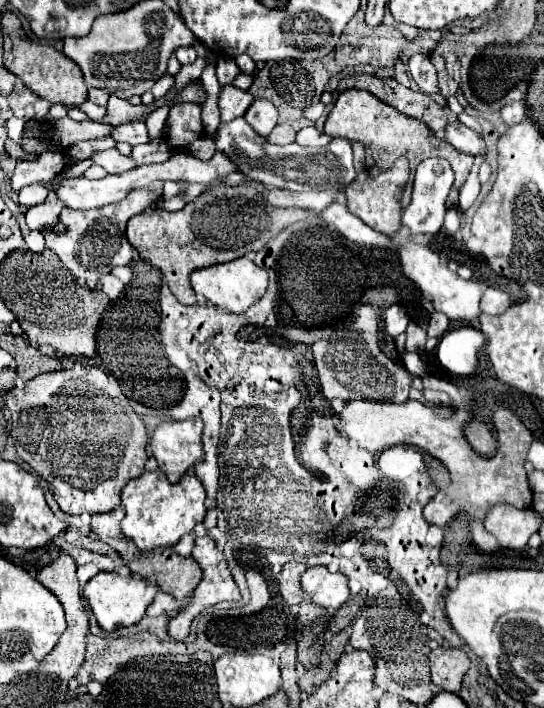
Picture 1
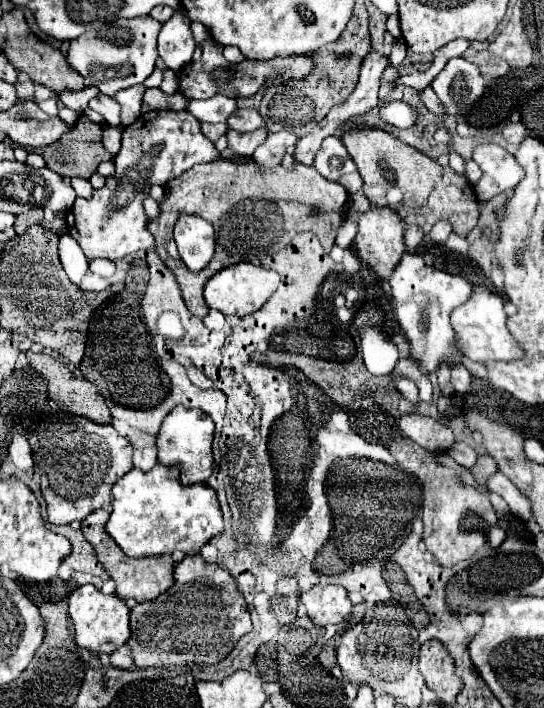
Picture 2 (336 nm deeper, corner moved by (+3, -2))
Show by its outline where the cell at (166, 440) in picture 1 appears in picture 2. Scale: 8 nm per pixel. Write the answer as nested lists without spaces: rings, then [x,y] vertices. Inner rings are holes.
[[[175,406],[163,420],[161,430],[157,434],[157,450],[159,450],[159,462],[165,466],[179,466],[181,470],[181,484],[199,484],[205,482],[213,472],[213,442],[215,424],[205,412],[201,410],[189,410],[183,406]]]

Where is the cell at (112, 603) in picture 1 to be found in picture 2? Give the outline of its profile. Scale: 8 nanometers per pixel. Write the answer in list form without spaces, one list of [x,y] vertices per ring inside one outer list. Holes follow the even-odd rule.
[[[85,584],[85,586],[77,588],[67,598],[67,602],[69,602],[69,618],[71,618],[71,624],[73,624],[73,636],[75,636],[75,642],[77,642],[79,648],[85,648],[95,656],[111,654],[121,644],[125,644],[127,638],[131,636],[129,608],[115,594],[107,596],[107,594],[99,592],[93,584]]]

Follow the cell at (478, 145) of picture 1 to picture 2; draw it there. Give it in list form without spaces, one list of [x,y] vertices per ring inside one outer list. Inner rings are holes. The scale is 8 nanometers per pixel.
[[[499,144],[475,146],[473,160],[483,170],[483,178],[477,182],[475,194],[485,200],[489,200],[491,196],[495,196],[499,192],[513,190],[525,176],[525,170],[517,164],[515,156],[509,154]]]

